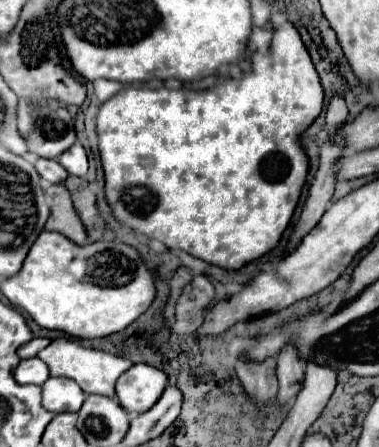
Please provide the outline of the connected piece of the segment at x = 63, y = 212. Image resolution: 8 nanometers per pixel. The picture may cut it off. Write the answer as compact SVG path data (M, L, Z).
M51 185L47 189L51 195L51 215L45 223L47 231L59 231L67 239L71 239L77 245L87 243L87 233L85 227L71 203L71 195L65 189L65 185Z

